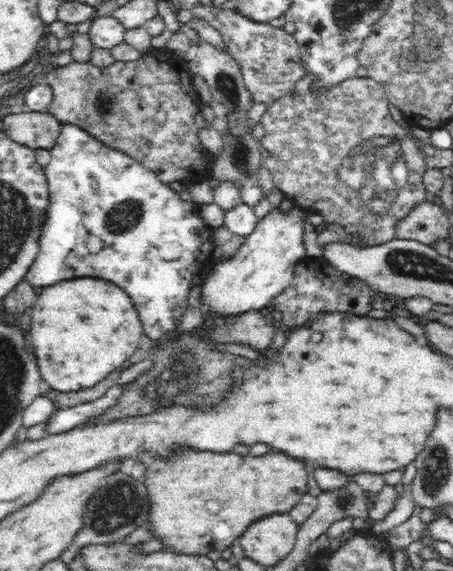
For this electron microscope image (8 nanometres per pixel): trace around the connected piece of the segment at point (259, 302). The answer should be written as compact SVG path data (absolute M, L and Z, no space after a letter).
M296 206L290 212L281 212L278 207L270 210L270 214L264 216L245 237L244 244L234 256L218 262L216 270L205 276L204 284L201 284L204 310L214 316L236 316L250 311L264 311L268 300L284 292L291 283L299 261L306 257L303 224L309 215L309 212Z

